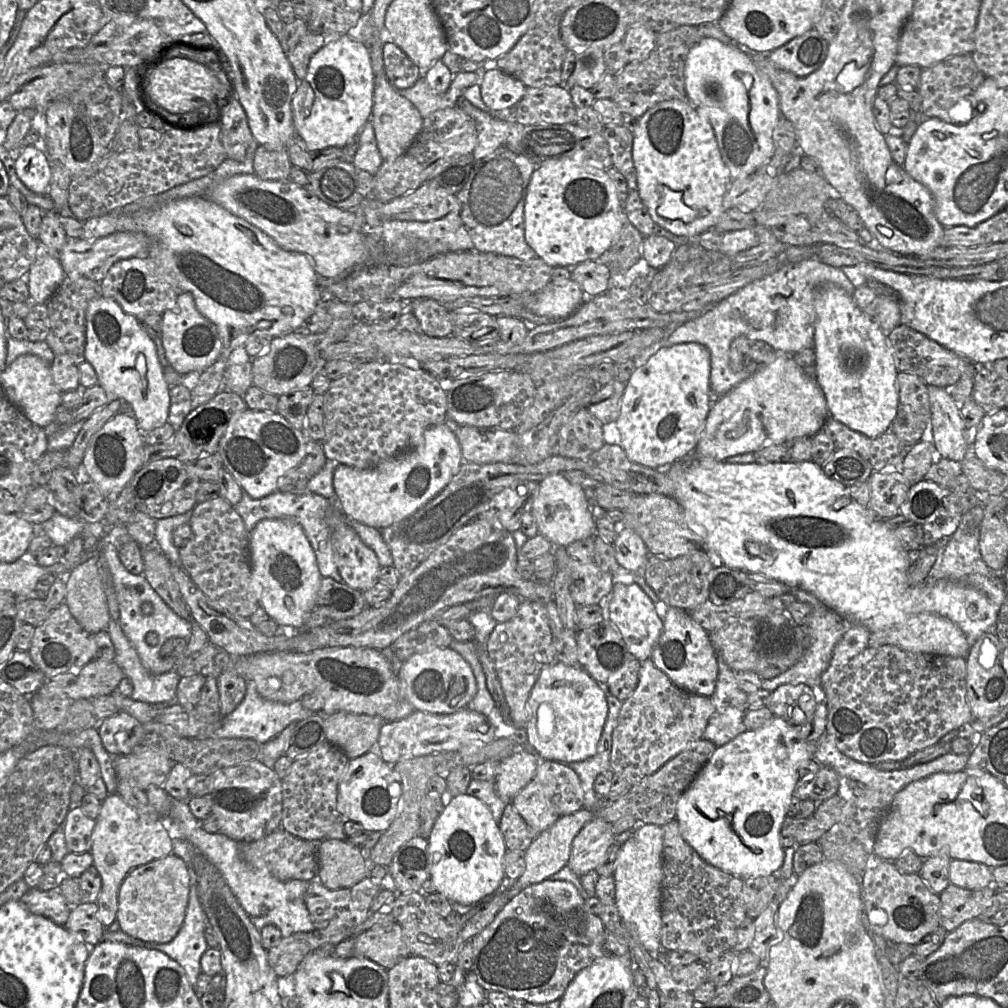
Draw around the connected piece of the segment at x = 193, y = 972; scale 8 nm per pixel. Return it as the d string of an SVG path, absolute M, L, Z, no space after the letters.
M197 879L196 885L191 886L189 903L186 911L186 916L182 927L178 933L178 935L168 943L149 943L144 942L142 940L133 938L121 930L110 932L105 931L105 935L103 937L104 941L118 942L129 946L141 947L145 949L158 950L166 955L168 955L171 959L175 960L185 971L187 979L189 983L194 988L199 975L202 973L201 970L201 957L204 952L208 949L208 945L205 939L205 930L207 927L207 916L201 906L197 895Z

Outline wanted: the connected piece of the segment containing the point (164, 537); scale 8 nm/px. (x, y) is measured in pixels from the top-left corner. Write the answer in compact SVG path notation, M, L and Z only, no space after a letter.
M191 511L176 516L156 520L155 545L168 558L170 563L183 569L181 565L179 548L173 543L173 532L182 524L188 524L191 518Z

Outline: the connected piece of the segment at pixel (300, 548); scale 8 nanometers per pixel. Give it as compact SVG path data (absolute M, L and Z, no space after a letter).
M264 519L250 535L250 565L252 587L259 606L280 626L279 634L297 633L306 616L314 609L321 584L315 553L302 529L294 519Z

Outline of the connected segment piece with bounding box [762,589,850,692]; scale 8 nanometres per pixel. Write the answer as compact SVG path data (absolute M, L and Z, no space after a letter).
M790 589L788 593L791 593L797 601L808 603L813 607L812 614L808 620L811 643L800 660L787 671L772 679L762 679L762 688L772 692L774 689L784 684L806 684L814 690L817 690L820 687L821 676L830 663L833 649L847 631L848 625L850 624L848 624L836 612L825 607L814 595L810 593L802 589Z

